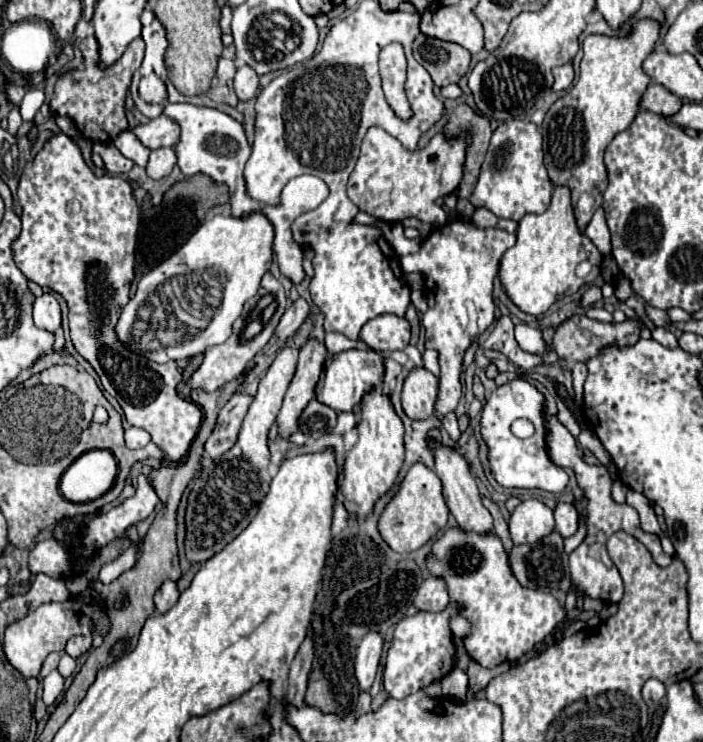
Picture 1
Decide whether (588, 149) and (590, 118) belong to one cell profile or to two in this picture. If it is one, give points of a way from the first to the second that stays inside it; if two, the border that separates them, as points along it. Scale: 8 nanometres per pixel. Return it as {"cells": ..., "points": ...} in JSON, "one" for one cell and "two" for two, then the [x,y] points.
{"cells":"one","points":[[591,143]]}

